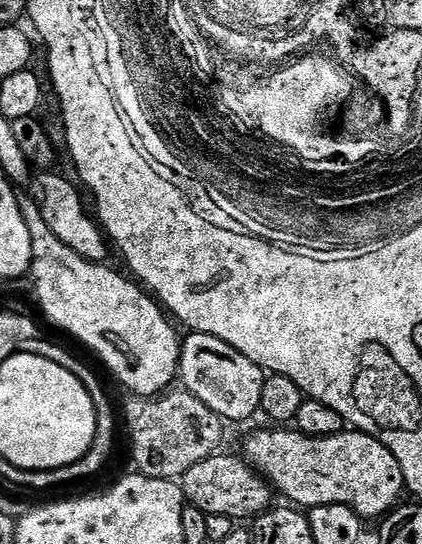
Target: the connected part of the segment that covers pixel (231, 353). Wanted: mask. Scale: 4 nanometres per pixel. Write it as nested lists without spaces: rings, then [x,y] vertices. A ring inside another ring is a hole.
[[[188,333],[181,342],[179,351],[178,381],[182,389],[208,405],[219,417],[231,422],[243,422],[260,413],[261,388],[265,371],[253,360],[249,360],[237,348],[217,340],[217,336]]]

